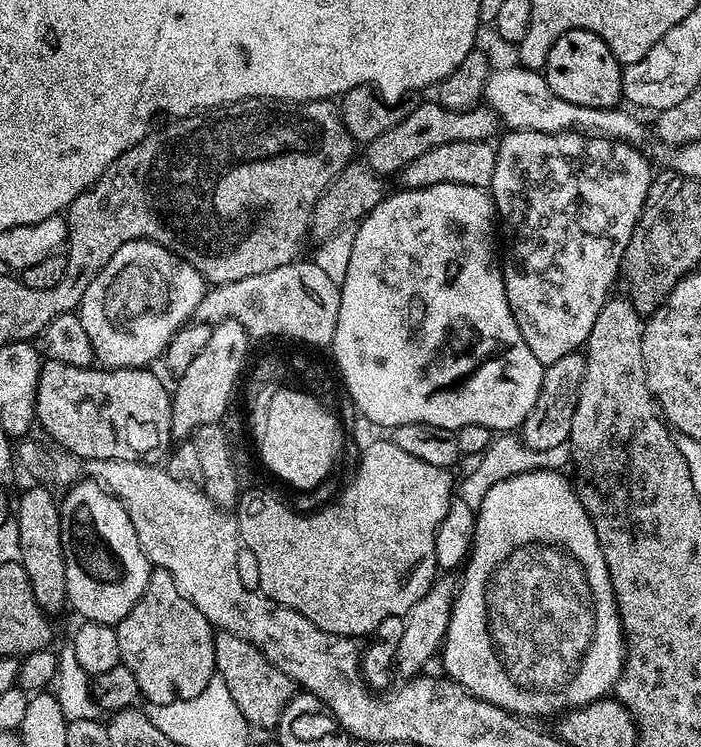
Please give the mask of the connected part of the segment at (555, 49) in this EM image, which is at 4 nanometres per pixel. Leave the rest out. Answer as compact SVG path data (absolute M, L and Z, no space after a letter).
M575 28L559 36L554 46L550 46L542 75L558 98L578 106L614 108L621 103L624 94L624 74L618 58L614 58L614 54L610 54L610 46L606 46L606 42L602 42L602 38L590 30Z

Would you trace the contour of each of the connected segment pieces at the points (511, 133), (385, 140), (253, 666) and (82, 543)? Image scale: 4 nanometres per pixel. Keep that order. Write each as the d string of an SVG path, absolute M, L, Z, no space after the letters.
M508 130L499 137L499 140L500 144L495 145L496 161L490 195L497 217L503 223L505 220L512 227L508 232L508 253L505 256L503 253L502 256L504 293L506 302L510 306L510 314L514 314L514 322L522 334L522 342L530 346L530 354L534 354L534 358L538 358L540 364L547 366L558 362L558 358L566 358L566 354L583 349L587 345L590 330L594 330L594 318L598 318L602 306L610 299L610 293L613 291L611 290L612 283L615 280L617 283L621 275L624 251L630 242L630 234L634 234L634 226L642 214L642 206L648 193L648 186L652 182L654 169L648 165L647 158L639 152L641 150L639 147L623 142L613 142L607 136L585 135L575 130L571 132Z
M439 102L432 104L416 104L410 114L406 114L386 130L386 134L378 134L363 149L363 159L369 168L381 178L388 178L391 172L399 173L414 158L426 154L426 150L434 150L434 146L442 146L450 142L491 141L501 131L502 124L495 112L487 106L477 106L465 112L446 110Z
M217 631L214 658L216 671L224 677L226 687L230 689L230 698L234 698L234 706L242 710L244 721L253 729L275 729L282 710L291 702L294 695L291 678L282 674L282 670L271 664L254 645L246 642L246 638L238 638L238 634Z
M81 478L67 489L68 492L59 501L60 533L62 534L62 554L66 562L66 594L67 603L85 621L94 624L117 625L126 614L142 598L148 585L150 565L142 546L138 542L138 534L134 530L134 522L130 522L130 514L124 508L119 496L113 496L103 484L91 479Z

